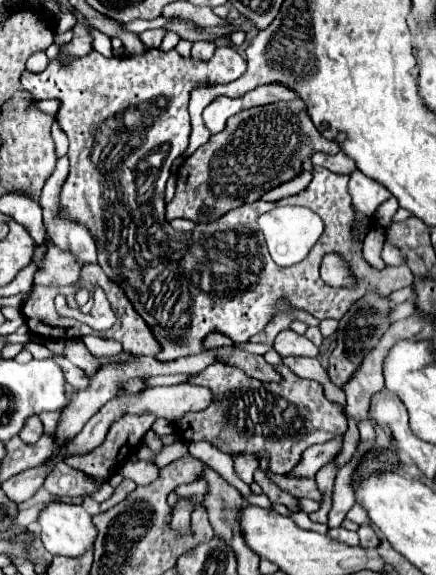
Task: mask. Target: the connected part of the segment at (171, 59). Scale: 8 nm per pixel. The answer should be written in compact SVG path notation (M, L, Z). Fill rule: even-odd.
M154 48L146 50L144 54L128 54L114 58L106 58L100 52L92 50L86 56L78 56L76 60L70 58L70 62L66 62L66 58L62 58L62 62L60 58L50 60L44 72L34 74L26 70L20 78L24 90L28 90L34 100L62 100L62 106L58 110L58 122L70 140L70 174L60 190L60 214L84 224L90 230L98 246L98 264L102 266L104 274L112 282L120 284L136 312L148 322L156 338L160 338L164 352L160 352L158 360L176 360L180 356L200 354L202 340L210 332L222 332L234 342L246 342L250 336L258 334L266 326L266 322L274 314L274 302L278 298L288 298L294 308L302 308L318 320L340 320L344 312L348 312L352 302L356 302L356 298L362 298L368 288L376 288L380 294L390 294L414 282L414 274L408 270L406 264L376 270L364 260L362 238L358 238L358 234L352 234L352 226L356 232L356 212L348 194L350 176L330 172L322 166L312 168L312 182L306 186L306 190L280 200L280 204L308 206L324 220L324 234L314 244L314 250L310 250L310 254L294 266L276 266L268 250L260 250L258 246L260 232L256 226L256 218L274 206L264 200L238 206L216 222L196 226L190 232L172 230L172 226L164 218L164 184L170 176L172 162L188 148L190 92L200 84L228 84L242 76L244 70L246 62L230 48L218 48L210 62L196 62L192 58L184 60L178 56L176 50L164 52ZM326 252L340 252L350 262L354 276L358 276L358 288L346 290L324 284L318 270Z

